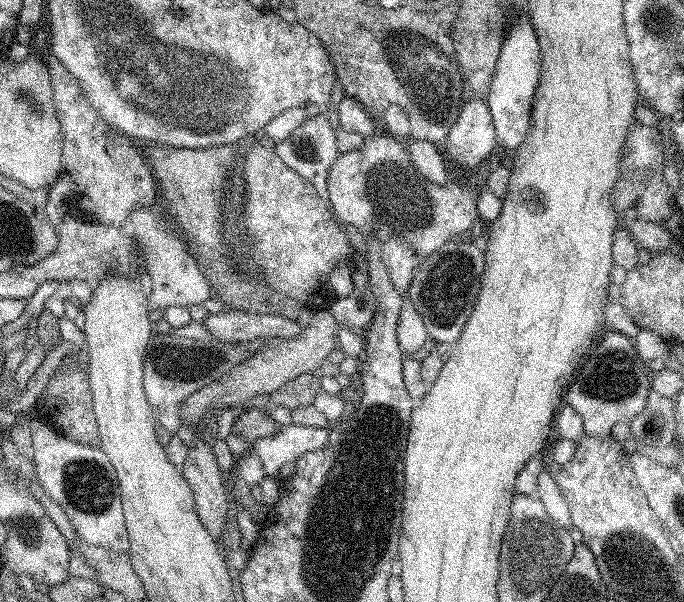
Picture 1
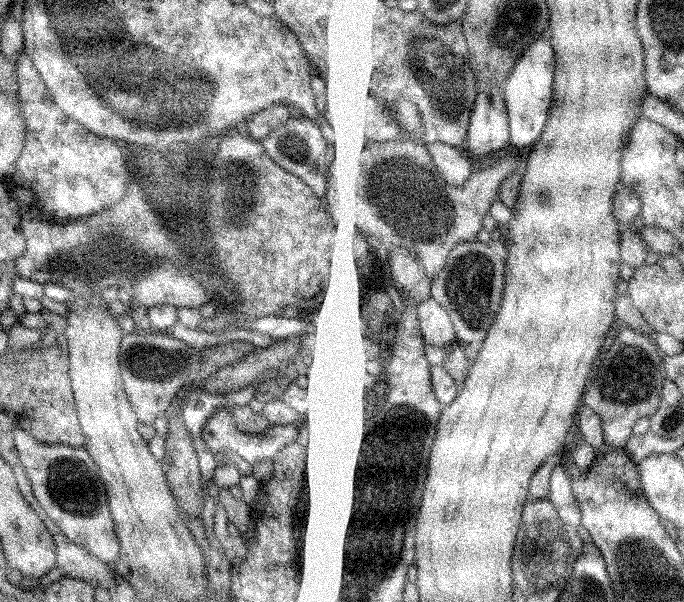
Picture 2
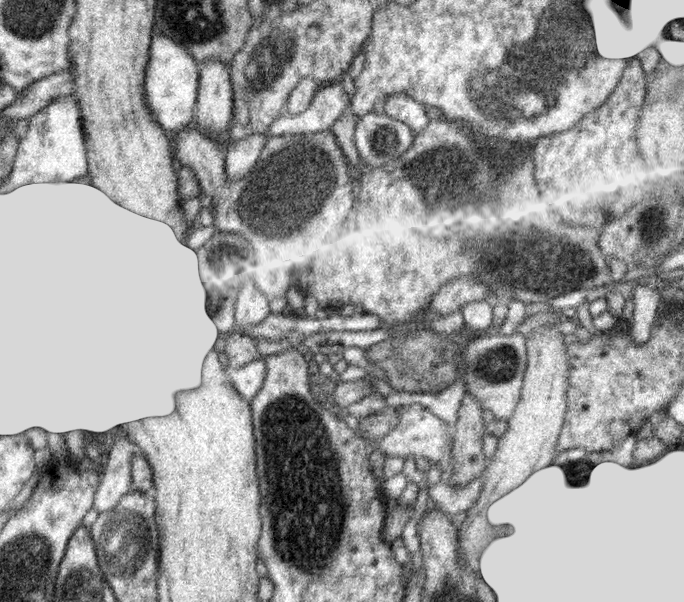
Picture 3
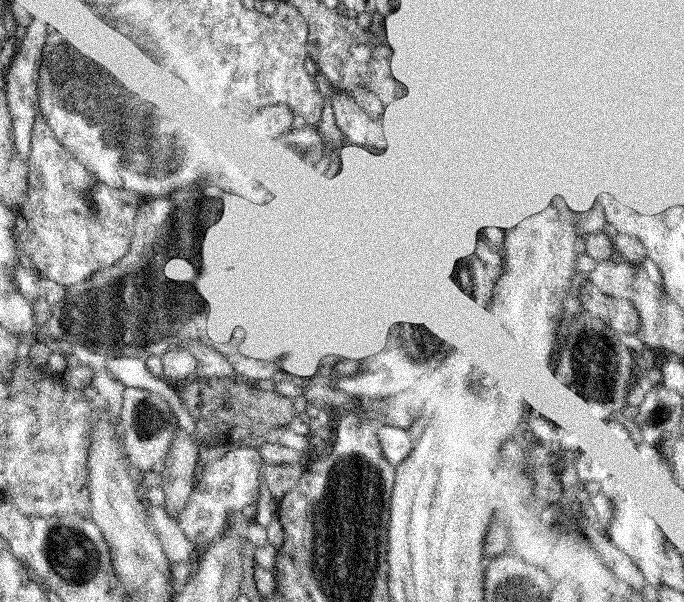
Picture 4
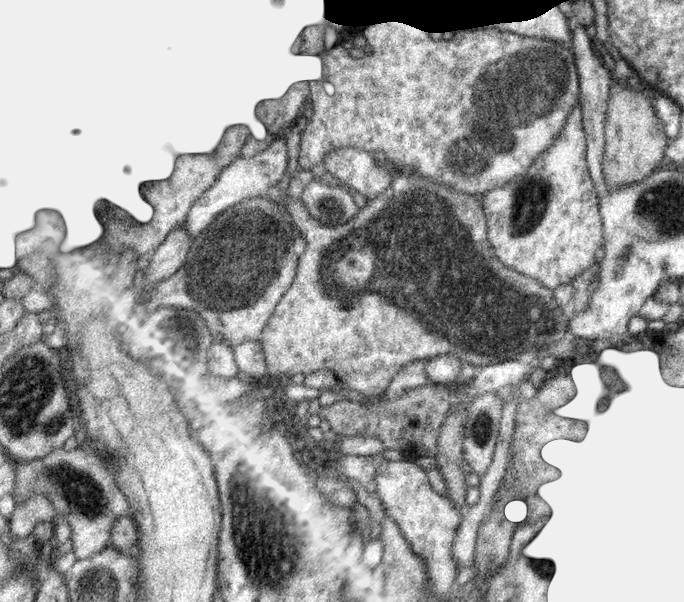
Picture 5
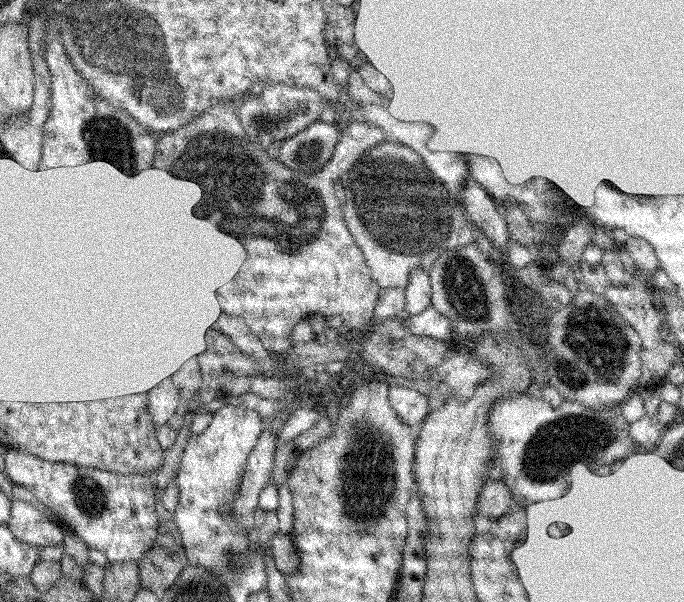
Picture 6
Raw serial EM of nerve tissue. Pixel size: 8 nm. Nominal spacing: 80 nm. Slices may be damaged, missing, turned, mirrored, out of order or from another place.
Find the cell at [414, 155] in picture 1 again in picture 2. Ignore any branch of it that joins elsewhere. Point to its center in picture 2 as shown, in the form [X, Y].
[456, 168]

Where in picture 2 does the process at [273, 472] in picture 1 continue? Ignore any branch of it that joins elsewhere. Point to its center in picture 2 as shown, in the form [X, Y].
[220, 433]

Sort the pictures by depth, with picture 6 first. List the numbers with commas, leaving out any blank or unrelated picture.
6, 5, 4, 3, 2, 1

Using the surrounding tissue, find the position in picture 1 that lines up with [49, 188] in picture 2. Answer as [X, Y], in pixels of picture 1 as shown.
[84, 191]

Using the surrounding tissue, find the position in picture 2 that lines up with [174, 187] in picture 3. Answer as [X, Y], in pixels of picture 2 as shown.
[525, 201]

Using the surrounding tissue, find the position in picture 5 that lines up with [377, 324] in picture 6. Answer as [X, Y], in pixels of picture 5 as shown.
[262, 382]

